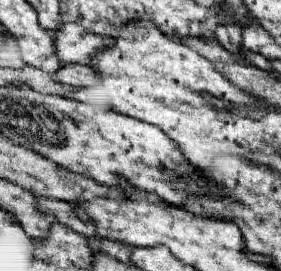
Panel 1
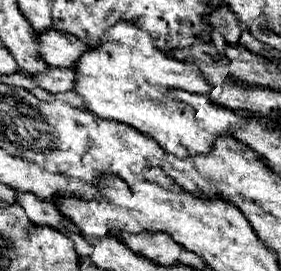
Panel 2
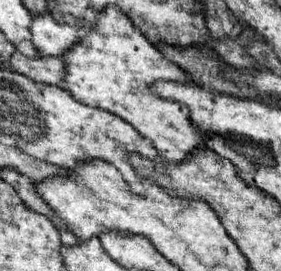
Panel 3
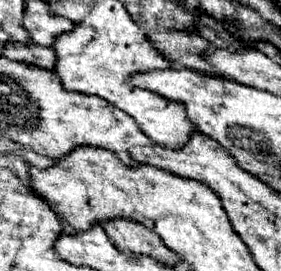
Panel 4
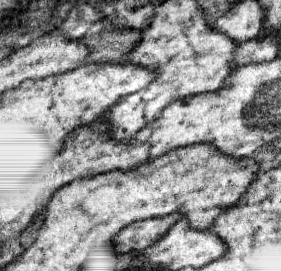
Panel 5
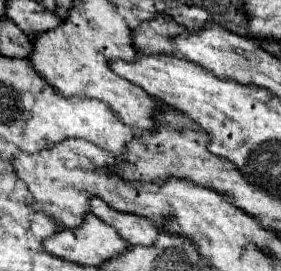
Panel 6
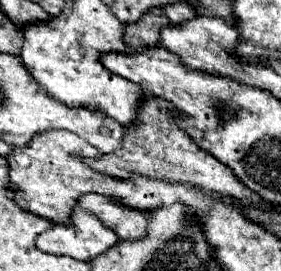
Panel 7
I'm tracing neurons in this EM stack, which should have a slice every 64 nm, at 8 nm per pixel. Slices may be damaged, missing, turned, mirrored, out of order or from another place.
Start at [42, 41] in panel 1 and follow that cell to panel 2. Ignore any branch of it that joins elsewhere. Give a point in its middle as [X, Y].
[0, 12]

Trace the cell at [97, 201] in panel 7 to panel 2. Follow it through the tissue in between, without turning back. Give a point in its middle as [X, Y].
[159, 248]

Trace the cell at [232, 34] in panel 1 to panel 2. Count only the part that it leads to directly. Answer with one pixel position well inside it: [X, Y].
[226, 29]

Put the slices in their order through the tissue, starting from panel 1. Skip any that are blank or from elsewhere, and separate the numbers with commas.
1, 2, 3, 4, 5, 6, 7

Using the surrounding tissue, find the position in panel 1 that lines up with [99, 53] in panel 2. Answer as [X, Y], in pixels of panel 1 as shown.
[104, 45]

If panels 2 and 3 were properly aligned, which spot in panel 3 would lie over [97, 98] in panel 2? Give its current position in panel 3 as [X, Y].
[96, 93]

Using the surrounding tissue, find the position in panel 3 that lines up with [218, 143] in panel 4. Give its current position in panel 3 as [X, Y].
[215, 152]

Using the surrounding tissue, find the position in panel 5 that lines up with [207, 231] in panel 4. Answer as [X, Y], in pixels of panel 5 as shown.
[65, 231]

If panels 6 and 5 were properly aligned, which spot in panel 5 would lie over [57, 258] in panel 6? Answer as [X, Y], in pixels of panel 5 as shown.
[223, 258]

